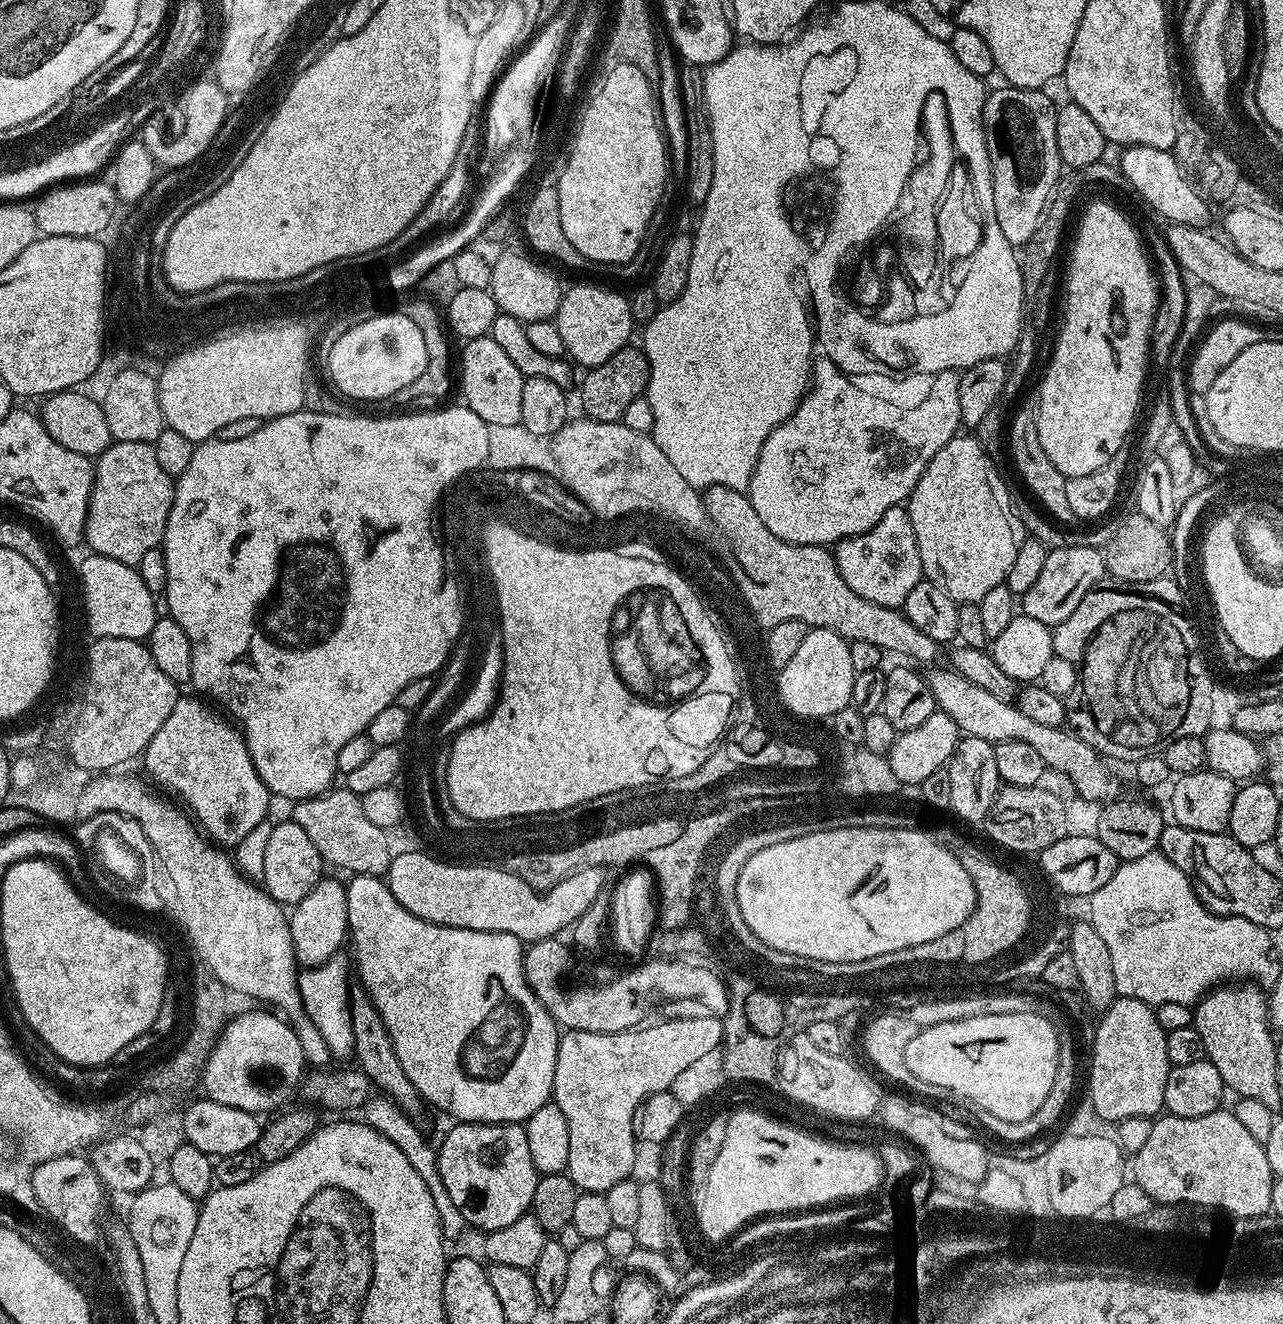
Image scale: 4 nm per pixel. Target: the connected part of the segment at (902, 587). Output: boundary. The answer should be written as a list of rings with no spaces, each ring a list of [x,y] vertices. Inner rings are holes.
[[[904,506],[886,510],[886,514],[882,514],[874,526],[870,526],[870,530],[840,541],[835,545],[834,555],[838,574],[842,574],[846,586],[850,586],[858,598],[866,598],[866,602],[874,602],[878,606],[903,609],[906,598],[910,598],[910,590],[914,590],[914,586],[924,579],[922,558],[918,554],[918,538],[914,538],[914,526],[910,526],[910,514]]]

